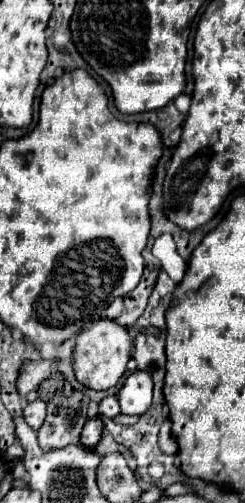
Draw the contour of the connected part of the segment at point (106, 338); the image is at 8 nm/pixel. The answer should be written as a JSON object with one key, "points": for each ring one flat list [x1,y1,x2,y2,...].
{"points":[[97,320,87,330,83,330,75,340,73,350,73,372,77,382,91,390,109,390,119,382,125,366,131,358,131,336,115,320]]}

